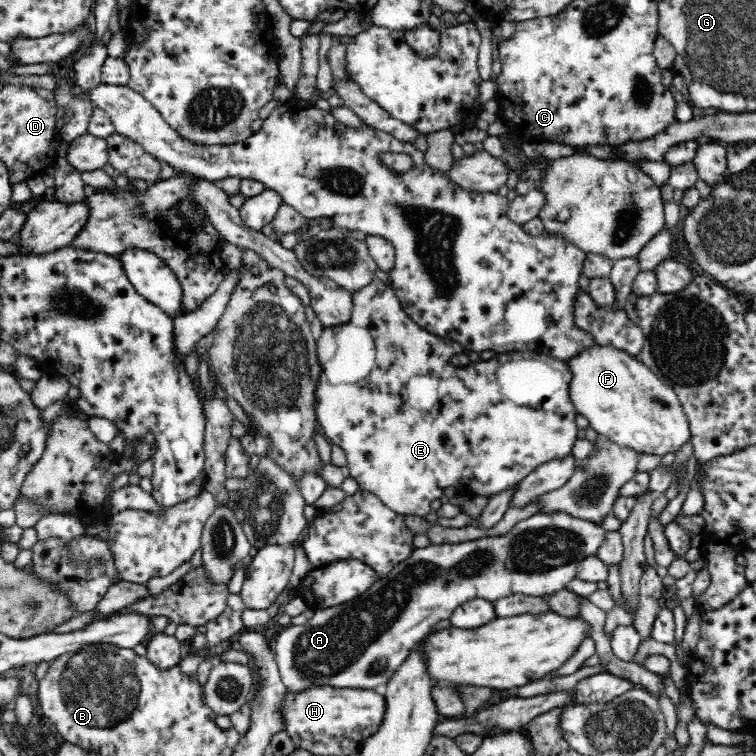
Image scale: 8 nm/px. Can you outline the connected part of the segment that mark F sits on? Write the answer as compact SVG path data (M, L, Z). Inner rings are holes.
M594 344L567 360L572 378L569 397L576 412L589 420L598 434L639 453L664 455L690 441L689 422L678 395L640 359L612 346Z

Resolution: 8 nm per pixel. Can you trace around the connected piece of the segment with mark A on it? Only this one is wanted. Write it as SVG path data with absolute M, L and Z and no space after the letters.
M536 512L530 518L521 520L516 523L516 526L504 534L504 536L486 536L484 538L477 538L476 540L469 540L458 544L434 544L430 543L428 546L415 548L408 558L399 562L388 574L376 579L372 586L359 594L351 601L344 602L331 607L316 608L312 618L303 625L296 626L290 624L285 628L274 632L273 647L276 655L276 664L280 671L280 676L287 690L292 694L302 693L313 687L330 686L334 689L380 689L383 690L389 679L394 674L394 671L408 658L408 653L416 646L418 641L421 641L430 630L437 628L448 621L455 608L463 605L464 602L475 598L484 598L484 600L494 602L497 598L508 596L509 594L522 593L528 596L541 597L542 595L552 594L557 590L562 590L568 583L575 578L576 566L584 560L587 556L594 556L597 554L598 548L604 542L604 534L607 528L600 524L594 524L588 520L581 518L574 518L564 512L554 512L554 514L546 514L545 512Z

